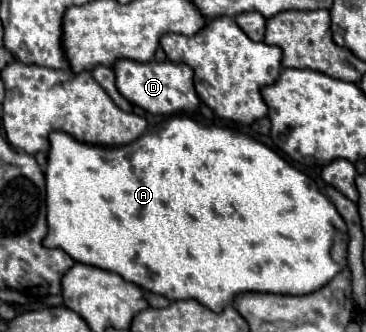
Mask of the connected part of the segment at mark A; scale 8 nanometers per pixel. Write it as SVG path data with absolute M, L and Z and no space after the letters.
M174 115L166 119L161 128L151 128L151 132L143 134L137 142L119 148L83 144L65 132L53 132L49 136L49 142L51 142L51 150L47 158L47 170L45 170L49 232L45 238L45 246L65 250L75 262L117 272L119 276L141 286L143 290L163 294L169 300L195 298L197 302L211 308L213 312L223 312L237 298L237 294L243 292L267 292L267 294L289 294L289 296L311 294L323 288L325 284L329 284L347 266L349 234L333 202L319 192L317 184L307 174L299 172L287 160L283 160L275 150L249 138L243 132L223 128L223 126L205 126L187 115Z

